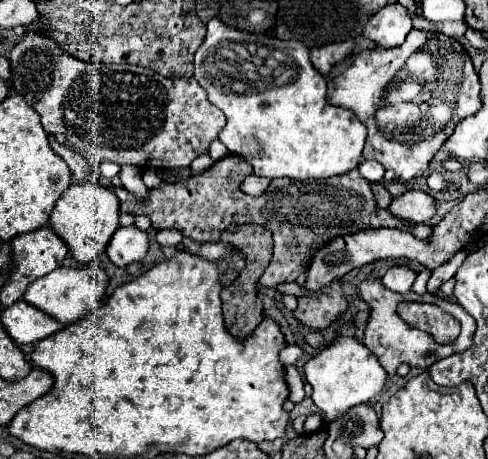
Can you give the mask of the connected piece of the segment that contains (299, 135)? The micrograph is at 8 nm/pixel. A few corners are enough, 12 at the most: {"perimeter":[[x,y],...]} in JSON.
{"perimeter":[[208,21],[194,77],[254,175],[328,179],[366,127],[300,41]]}

